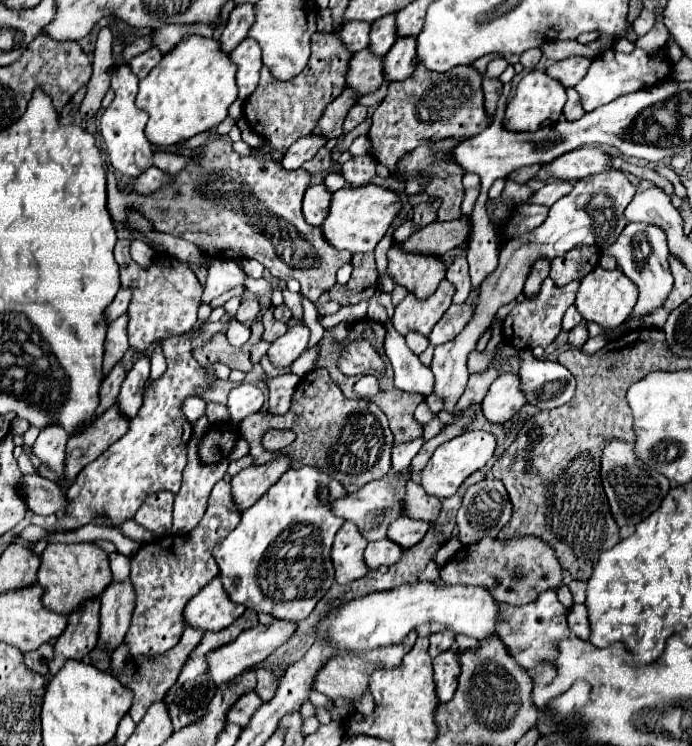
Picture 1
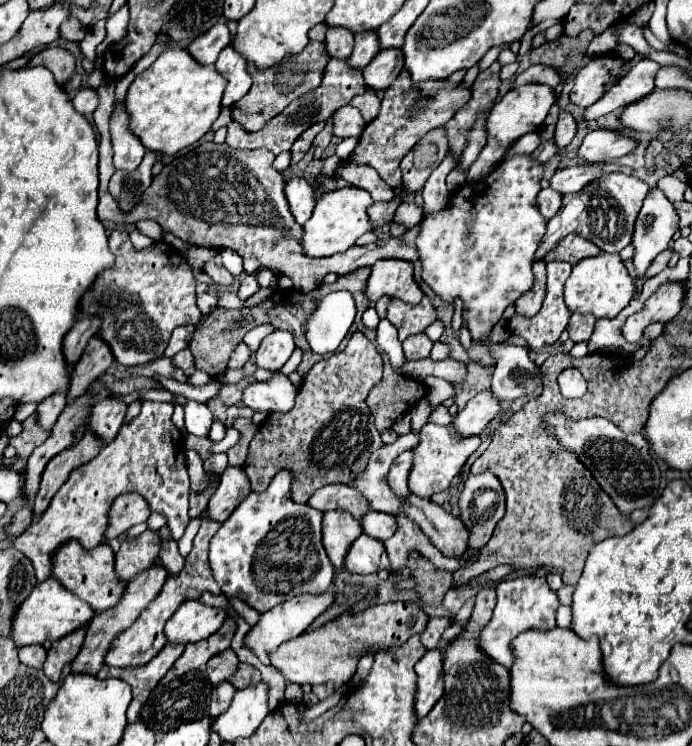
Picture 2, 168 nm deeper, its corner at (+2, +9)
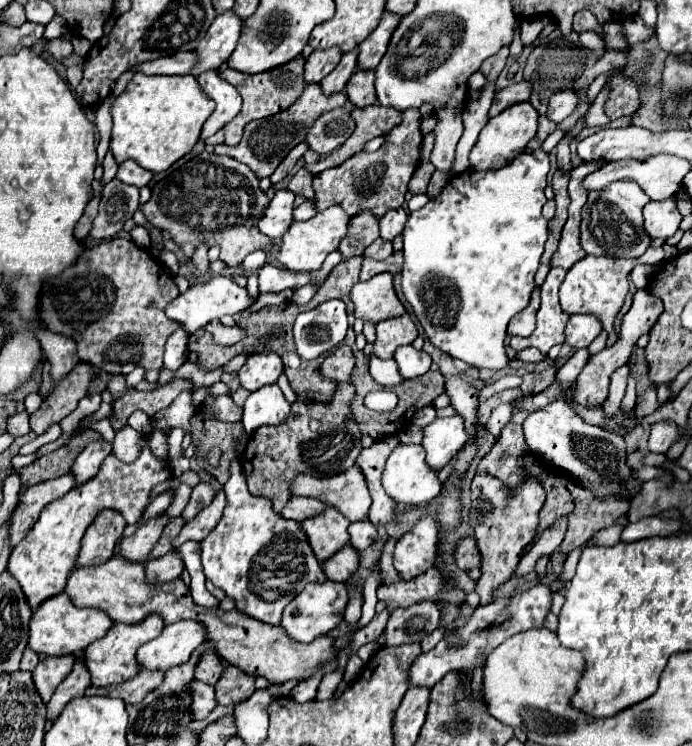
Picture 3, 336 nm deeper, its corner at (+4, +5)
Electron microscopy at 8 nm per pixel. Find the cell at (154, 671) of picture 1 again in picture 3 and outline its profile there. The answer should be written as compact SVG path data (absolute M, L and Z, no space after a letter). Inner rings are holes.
M139 670L139 674L123 684L115 684L115 686L107 686L107 688L95 688L89 686L85 690L85 694L103 694L103 696L113 696L113 698L121 698L125 700L125 704L135 704L139 700L143 700L151 690L155 690L159 686L159 682L163 682L165 670Z

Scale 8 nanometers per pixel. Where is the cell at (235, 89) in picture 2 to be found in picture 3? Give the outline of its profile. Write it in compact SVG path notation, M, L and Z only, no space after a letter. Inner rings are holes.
M205 70L203 74L199 74L197 78L199 86L203 88L203 92L207 92L213 100L215 100L215 112L207 118L201 138L209 138L213 136L219 128L223 128L231 118L235 118L235 114L239 114L241 110L241 94L239 90L229 84L227 80L223 80L219 76L219 70Z

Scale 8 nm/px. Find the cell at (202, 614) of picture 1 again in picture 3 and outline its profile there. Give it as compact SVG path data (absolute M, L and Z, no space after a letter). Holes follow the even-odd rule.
M179 620L167 624L155 640L143 644L137 650L137 658L141 668L169 670L169 666L187 662L191 652L197 650L205 640L207 640L207 628L201 622Z

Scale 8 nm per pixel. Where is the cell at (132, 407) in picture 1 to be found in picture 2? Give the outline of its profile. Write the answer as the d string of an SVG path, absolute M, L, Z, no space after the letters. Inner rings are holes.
M105 398L105 400L97 402L93 406L93 410L91 410L91 416L89 416L91 432L103 444L111 442L117 436L121 424L123 424L125 412L127 412L127 406L117 402L117 400L113 400L113 398Z

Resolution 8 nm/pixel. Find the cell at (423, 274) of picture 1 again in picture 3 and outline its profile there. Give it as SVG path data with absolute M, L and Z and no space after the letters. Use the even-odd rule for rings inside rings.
M379 274L367 282L357 282L351 290L355 316L371 322L381 322L405 314L405 306L395 294L393 274Z

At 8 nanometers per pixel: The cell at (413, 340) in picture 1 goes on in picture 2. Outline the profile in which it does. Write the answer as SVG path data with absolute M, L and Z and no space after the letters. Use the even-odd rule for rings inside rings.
M413 334L403 342L403 354L407 360L423 360L429 358L433 342L425 334Z

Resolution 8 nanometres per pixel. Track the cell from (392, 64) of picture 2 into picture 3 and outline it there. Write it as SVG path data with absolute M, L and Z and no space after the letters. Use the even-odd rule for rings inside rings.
M357 70L347 82L347 96L355 106L369 106L377 102L375 94L375 72L373 70Z

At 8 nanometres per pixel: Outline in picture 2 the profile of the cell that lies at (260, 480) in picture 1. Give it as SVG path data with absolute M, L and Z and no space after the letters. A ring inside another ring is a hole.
M227 468L221 474L221 482L207 504L207 516L217 522L225 522L235 506L251 492L249 478L243 468Z

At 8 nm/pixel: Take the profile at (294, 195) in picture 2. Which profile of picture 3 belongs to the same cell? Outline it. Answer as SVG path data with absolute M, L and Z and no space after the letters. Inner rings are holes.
M287 188L277 190L271 200L271 206L267 208L267 214L259 220L259 230L273 240L281 240L283 234L295 222L293 202L295 202L295 194L291 190L287 190Z

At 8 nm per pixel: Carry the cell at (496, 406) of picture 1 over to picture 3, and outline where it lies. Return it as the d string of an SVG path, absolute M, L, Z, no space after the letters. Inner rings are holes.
M455 414L451 418L437 418L429 426L423 428L423 448L427 452L427 464L441 470L465 444L467 444L467 428L465 420Z

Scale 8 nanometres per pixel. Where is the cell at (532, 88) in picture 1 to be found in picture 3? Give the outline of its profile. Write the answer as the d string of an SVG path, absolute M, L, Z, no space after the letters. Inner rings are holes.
M531 102L513 104L505 108L501 114L497 114L495 118L491 118L487 126L481 130L481 136L471 150L471 156L469 156L471 168L473 170L493 170L493 168L503 168L505 164L509 164L513 158L517 158L525 150L527 142L533 140L537 132L537 120L539 120L539 114L531 106Z

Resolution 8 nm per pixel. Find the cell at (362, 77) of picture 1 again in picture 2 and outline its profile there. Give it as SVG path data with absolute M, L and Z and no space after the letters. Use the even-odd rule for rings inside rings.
M329 60L327 66L325 66L325 72L323 72L323 80L319 84L317 90L313 92L307 92L303 96L299 96L297 100L293 100L281 114L277 114L273 120L269 120L261 130L257 132L245 132L237 122L231 122L227 126L227 144L233 146L233 148L239 148L239 150L245 150L245 148L267 148L269 152L273 152L275 156L279 156L281 152L285 150L291 150L293 142L313 124L317 122L327 122L327 118L331 114L335 114L341 106L349 104L353 96L357 94L365 94L367 88L365 88L365 82L363 82L363 74L361 70L353 70L347 66L347 60L335 60L333 62Z

